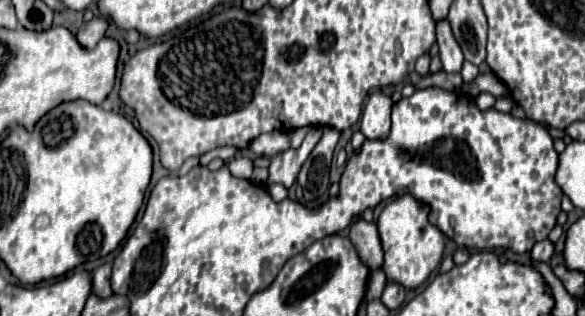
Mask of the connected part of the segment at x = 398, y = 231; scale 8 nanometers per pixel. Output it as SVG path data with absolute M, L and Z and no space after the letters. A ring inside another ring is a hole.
M405 194L383 208L377 220L377 228L385 252L383 270L387 274L387 282L397 282L407 290L417 288L441 264L441 256L445 250L445 234L429 222L429 212L429 206L419 202L411 194Z

